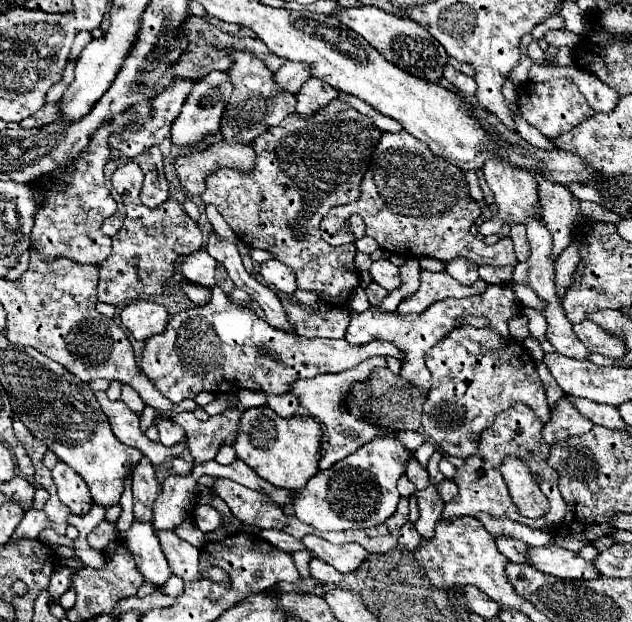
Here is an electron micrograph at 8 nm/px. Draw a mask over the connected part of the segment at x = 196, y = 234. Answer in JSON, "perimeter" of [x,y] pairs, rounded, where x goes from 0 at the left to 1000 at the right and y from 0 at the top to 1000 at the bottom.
{"perimeter":[[[204,260],[188,267],[176,283],[179,302],[191,312],[198,328],[195,367],[176,383],[179,405],[157,424],[157,482],[179,492],[198,492],[214,482],[242,482],[258,473],[255,453],[274,444],[280,412],[296,412],[321,399],[318,370],[302,354],[277,318],[264,318],[248,334],[233,334],[220,322],[226,299],[226,277],[217,264]]]}

